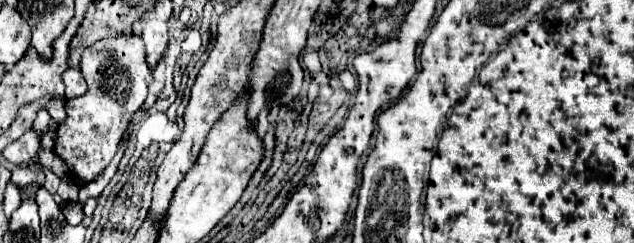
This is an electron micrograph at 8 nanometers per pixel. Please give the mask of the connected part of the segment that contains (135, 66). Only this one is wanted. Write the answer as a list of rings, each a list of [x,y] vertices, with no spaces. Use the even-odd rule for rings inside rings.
[[[121,34],[87,46],[81,54],[81,74],[87,80],[87,92],[79,98],[65,100],[67,118],[55,132],[55,154],[73,168],[73,174],[81,184],[89,184],[115,156],[129,120],[147,98],[147,86],[153,82],[153,70],[147,66],[141,36]]]

